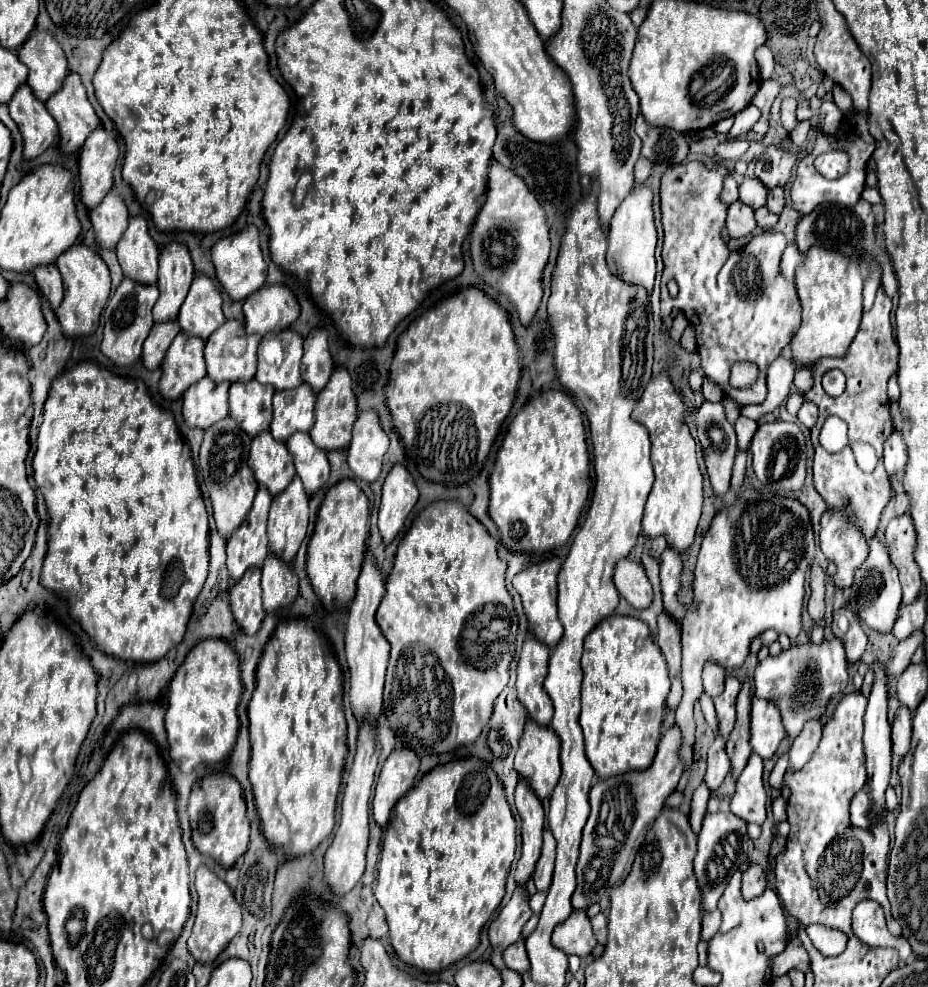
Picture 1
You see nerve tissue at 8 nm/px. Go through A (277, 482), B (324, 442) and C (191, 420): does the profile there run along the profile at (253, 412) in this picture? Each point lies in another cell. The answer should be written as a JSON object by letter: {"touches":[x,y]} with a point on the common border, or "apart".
{"A":{"touches":[260,433]},"B":"apart","C":{"touches":[228,399]}}

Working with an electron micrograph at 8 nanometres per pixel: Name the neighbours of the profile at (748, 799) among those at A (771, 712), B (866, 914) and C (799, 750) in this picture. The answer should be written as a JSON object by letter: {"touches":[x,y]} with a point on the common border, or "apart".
{"A":{"touches":[758,754]},"B":"apart","C":"apart"}

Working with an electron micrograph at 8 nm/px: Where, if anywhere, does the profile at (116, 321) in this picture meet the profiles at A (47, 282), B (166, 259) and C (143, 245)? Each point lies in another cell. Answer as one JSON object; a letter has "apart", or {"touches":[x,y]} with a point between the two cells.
{"A":"apart","B":{"touches":[154,304]},"C":{"touches":[139,282]}}

